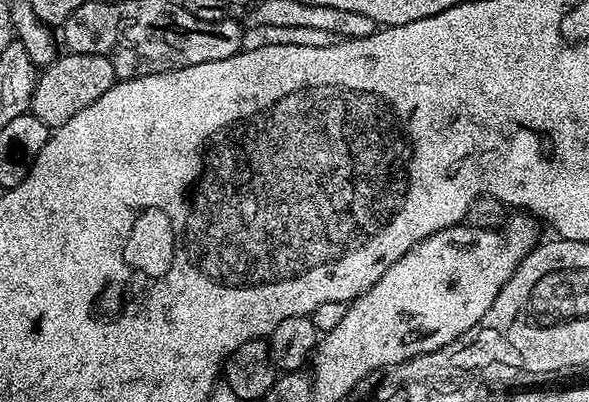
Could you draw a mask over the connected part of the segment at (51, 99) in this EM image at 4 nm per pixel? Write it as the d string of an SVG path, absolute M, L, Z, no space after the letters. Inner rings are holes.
M62 54L37 73L29 111L53 130L68 122L72 114L80 114L84 106L92 106L114 83L116 77L108 58L100 58L100 54Z

